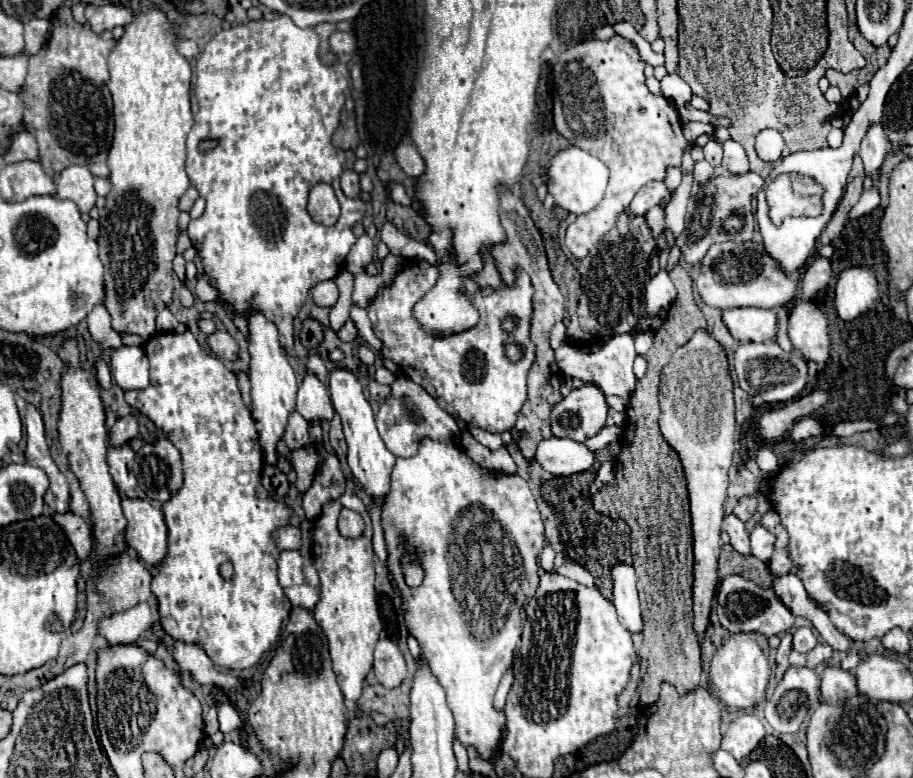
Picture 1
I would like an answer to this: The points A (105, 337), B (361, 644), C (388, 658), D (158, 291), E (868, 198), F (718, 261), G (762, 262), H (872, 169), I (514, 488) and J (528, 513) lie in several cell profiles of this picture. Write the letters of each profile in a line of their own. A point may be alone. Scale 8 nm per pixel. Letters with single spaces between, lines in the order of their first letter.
A
B
C
D
E
F G
H
I J

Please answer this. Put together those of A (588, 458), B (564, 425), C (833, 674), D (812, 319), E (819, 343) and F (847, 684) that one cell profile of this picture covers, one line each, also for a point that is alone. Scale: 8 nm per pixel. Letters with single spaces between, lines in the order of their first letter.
A
B
C F
D E

